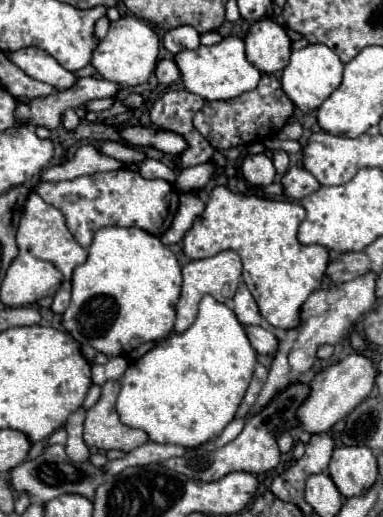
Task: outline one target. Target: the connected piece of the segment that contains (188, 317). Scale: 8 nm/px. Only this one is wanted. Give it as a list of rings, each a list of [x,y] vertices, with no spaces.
[[[231,250],[219,252],[217,256],[211,256],[211,258],[193,260],[187,266],[183,266],[183,290],[181,290],[181,298],[177,302],[175,332],[185,332],[195,322],[199,300],[205,294],[213,294],[215,300],[219,300],[221,304],[231,306],[239,280],[241,280],[241,258],[239,258],[237,252],[231,252]]]

